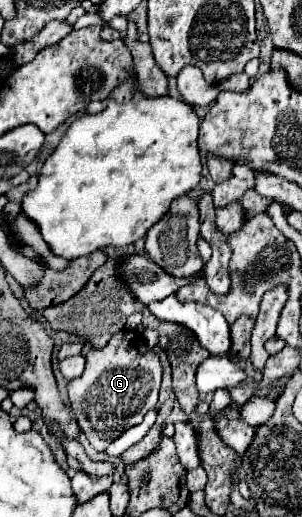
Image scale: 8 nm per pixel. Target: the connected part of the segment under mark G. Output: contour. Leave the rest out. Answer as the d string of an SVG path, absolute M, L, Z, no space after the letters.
M122 329L106 347L86 353L86 369L68 383L70 405L80 429L96 451L104 451L126 429L138 425L146 411L158 403L162 365L158 355L146 345L140 331Z

